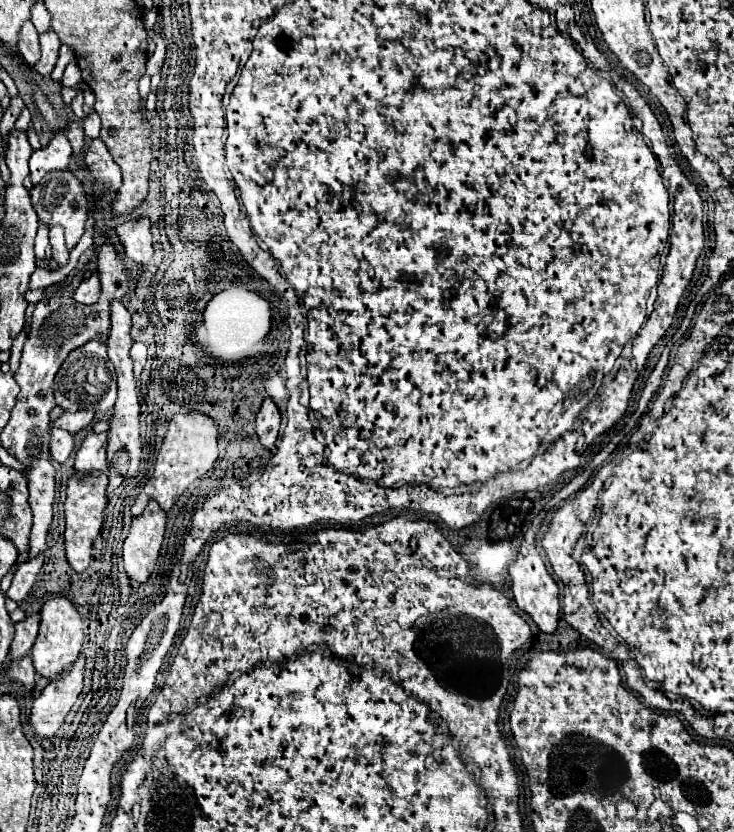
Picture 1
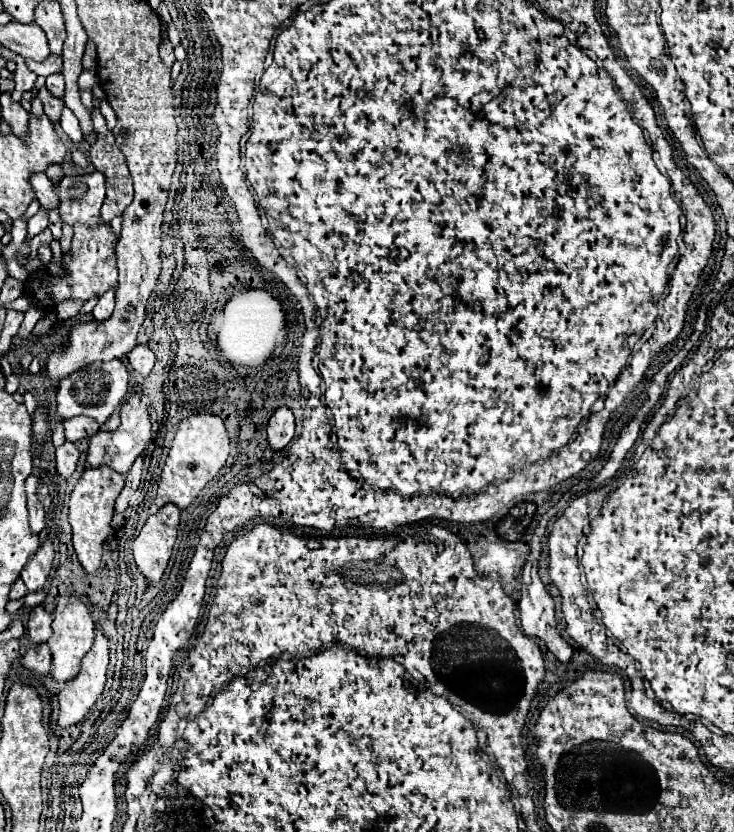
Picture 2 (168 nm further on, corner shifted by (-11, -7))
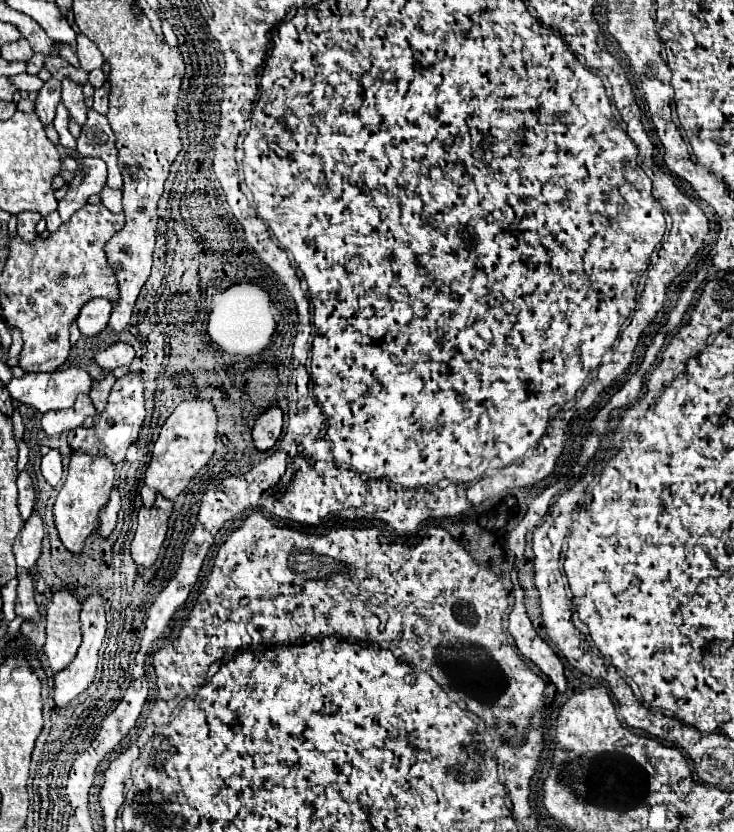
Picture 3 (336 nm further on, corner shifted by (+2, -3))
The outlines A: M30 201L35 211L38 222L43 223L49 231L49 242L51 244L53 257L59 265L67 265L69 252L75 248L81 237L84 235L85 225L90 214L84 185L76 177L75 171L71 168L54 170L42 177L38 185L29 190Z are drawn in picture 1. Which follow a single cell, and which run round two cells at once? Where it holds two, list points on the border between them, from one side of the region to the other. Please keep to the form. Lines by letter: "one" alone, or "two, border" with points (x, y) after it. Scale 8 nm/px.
A: two, border (50, 228), (58, 225), (63, 230), (65, 246), (69, 251)

